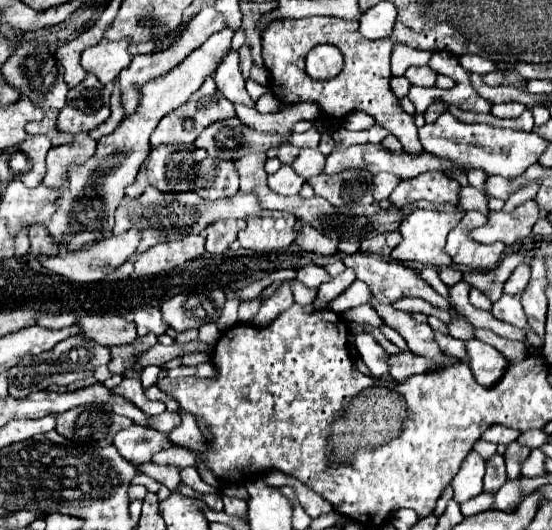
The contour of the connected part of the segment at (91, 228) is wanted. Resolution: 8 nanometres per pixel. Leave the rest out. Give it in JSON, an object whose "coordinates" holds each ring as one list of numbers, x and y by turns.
{"coordinates":[[228,27,214,33,200,49,190,53,190,57,186,57,186,61,176,65,170,73,156,77,154,81,148,81,142,87,142,101,138,109,130,117,124,117,120,125,114,129,114,133,98,141,98,159,92,157,92,161,84,163,80,171,70,173,76,175,76,179,70,177,62,185,62,197,58,201,58,209,48,225,50,235,60,243,62,251,66,247,78,249,82,245,94,243,96,239,102,239,104,233,112,231,114,211,124,197,124,189,130,183,134,183,144,159,150,153,150,143,148,143,150,133,156,129,156,125,164,115,186,103,188,97,204,83,204,79,216,71,222,57,230,51,232,35,234,31,230,31]]}

